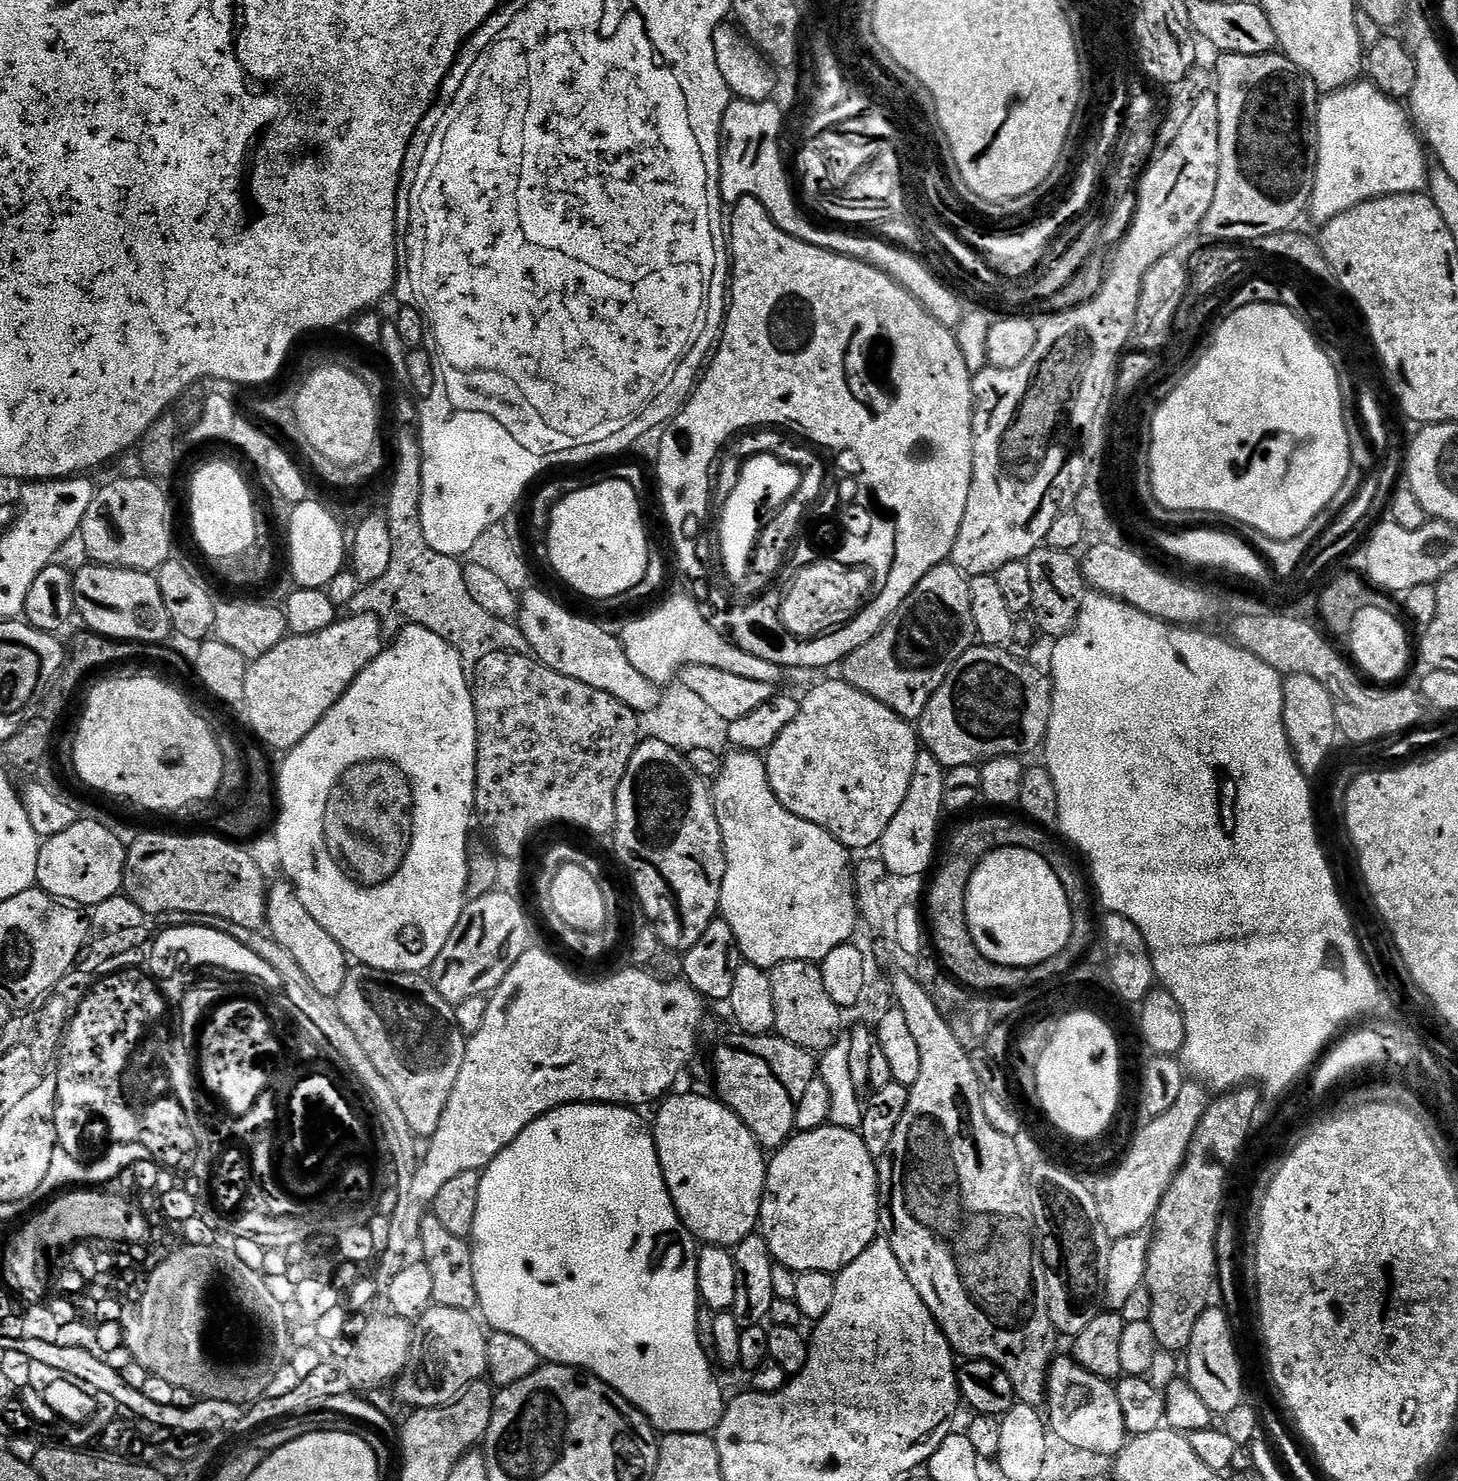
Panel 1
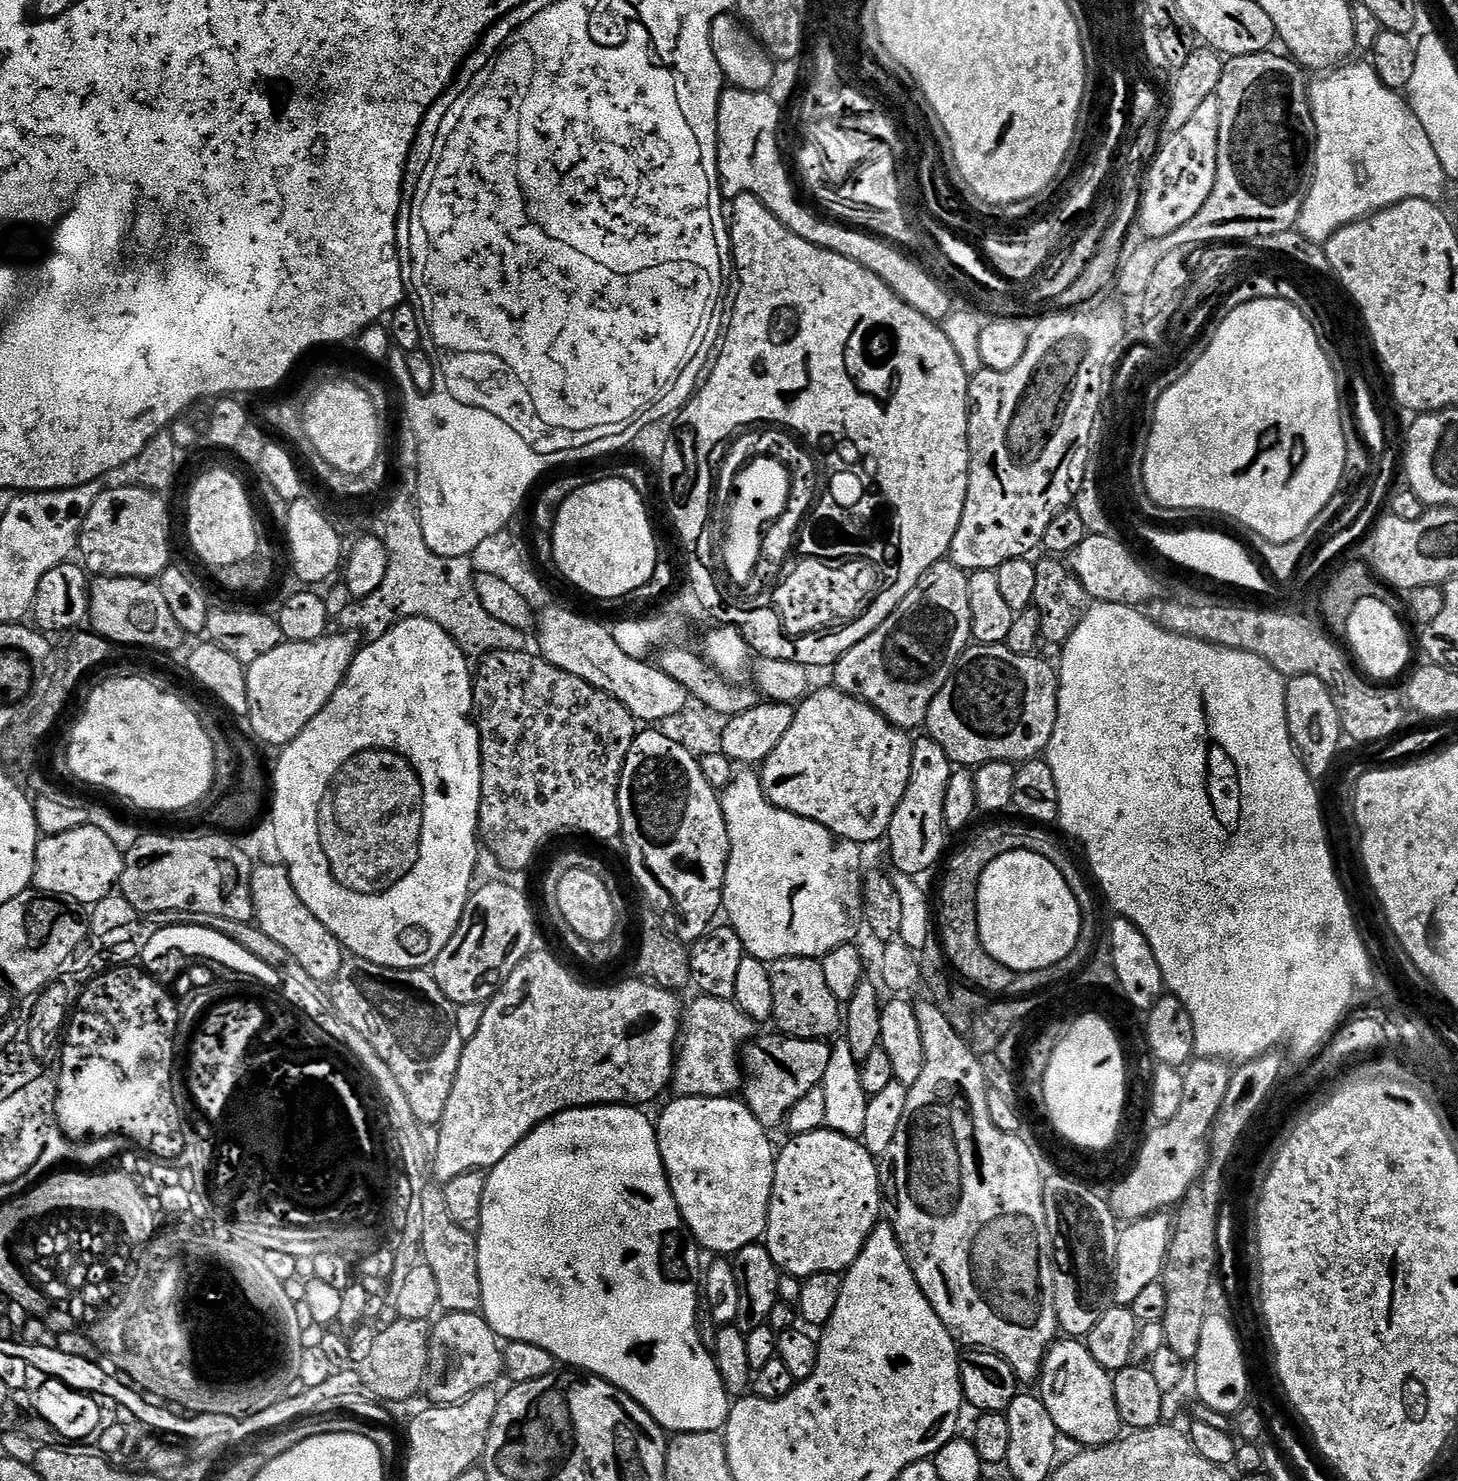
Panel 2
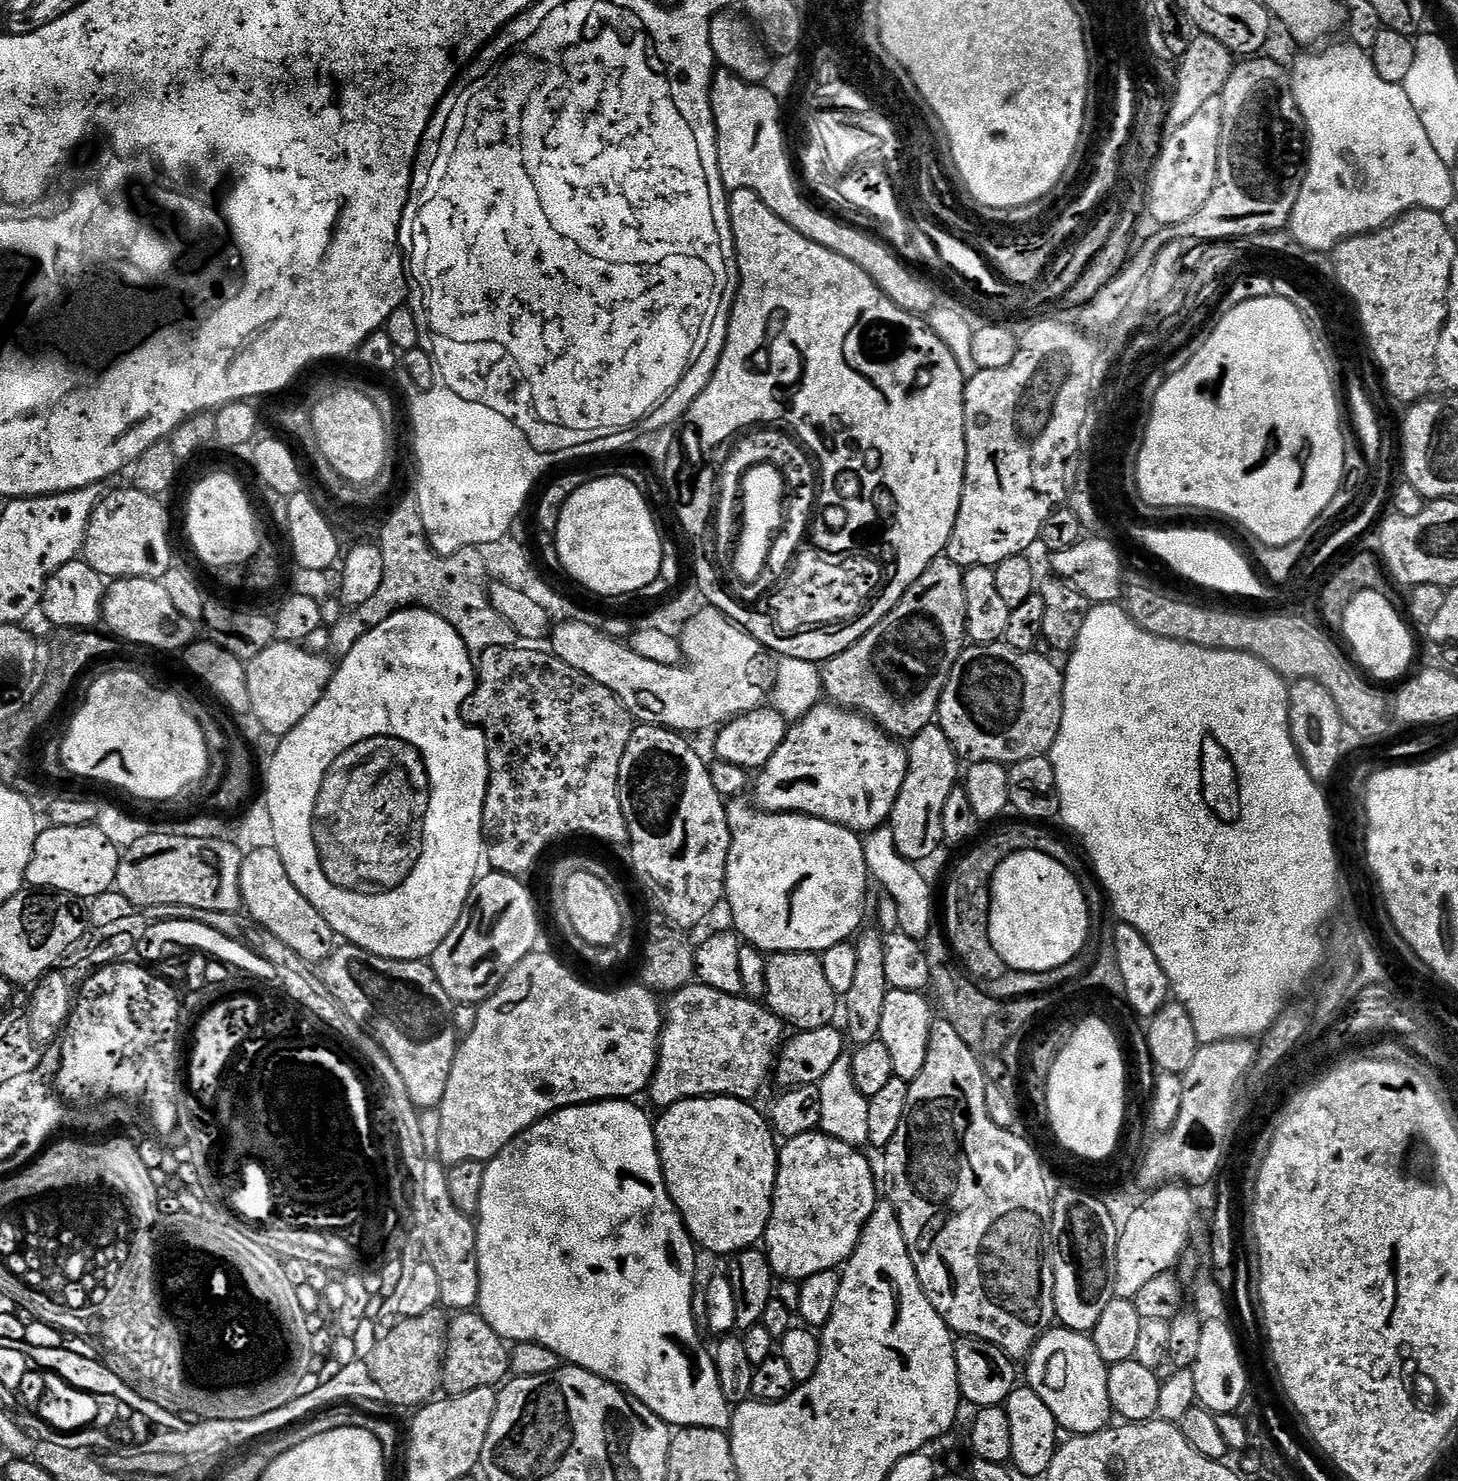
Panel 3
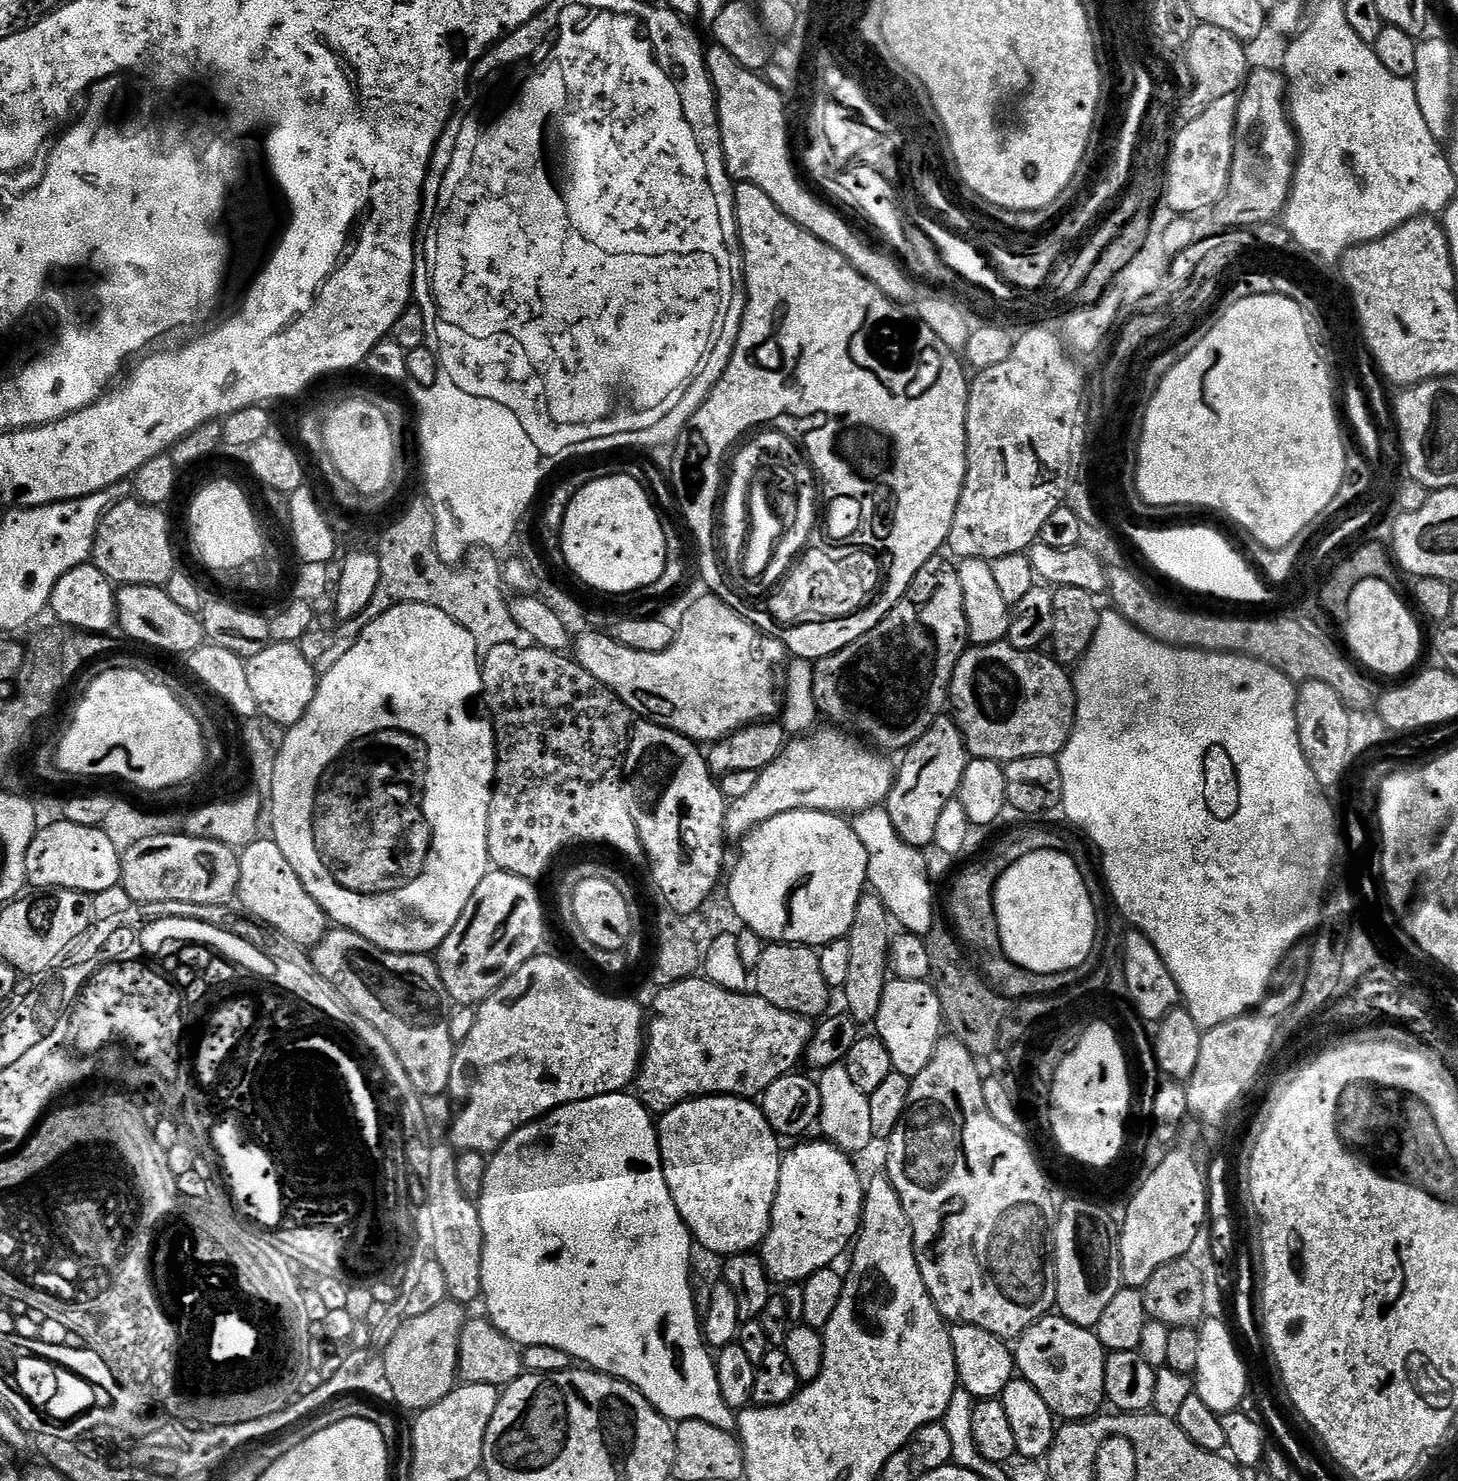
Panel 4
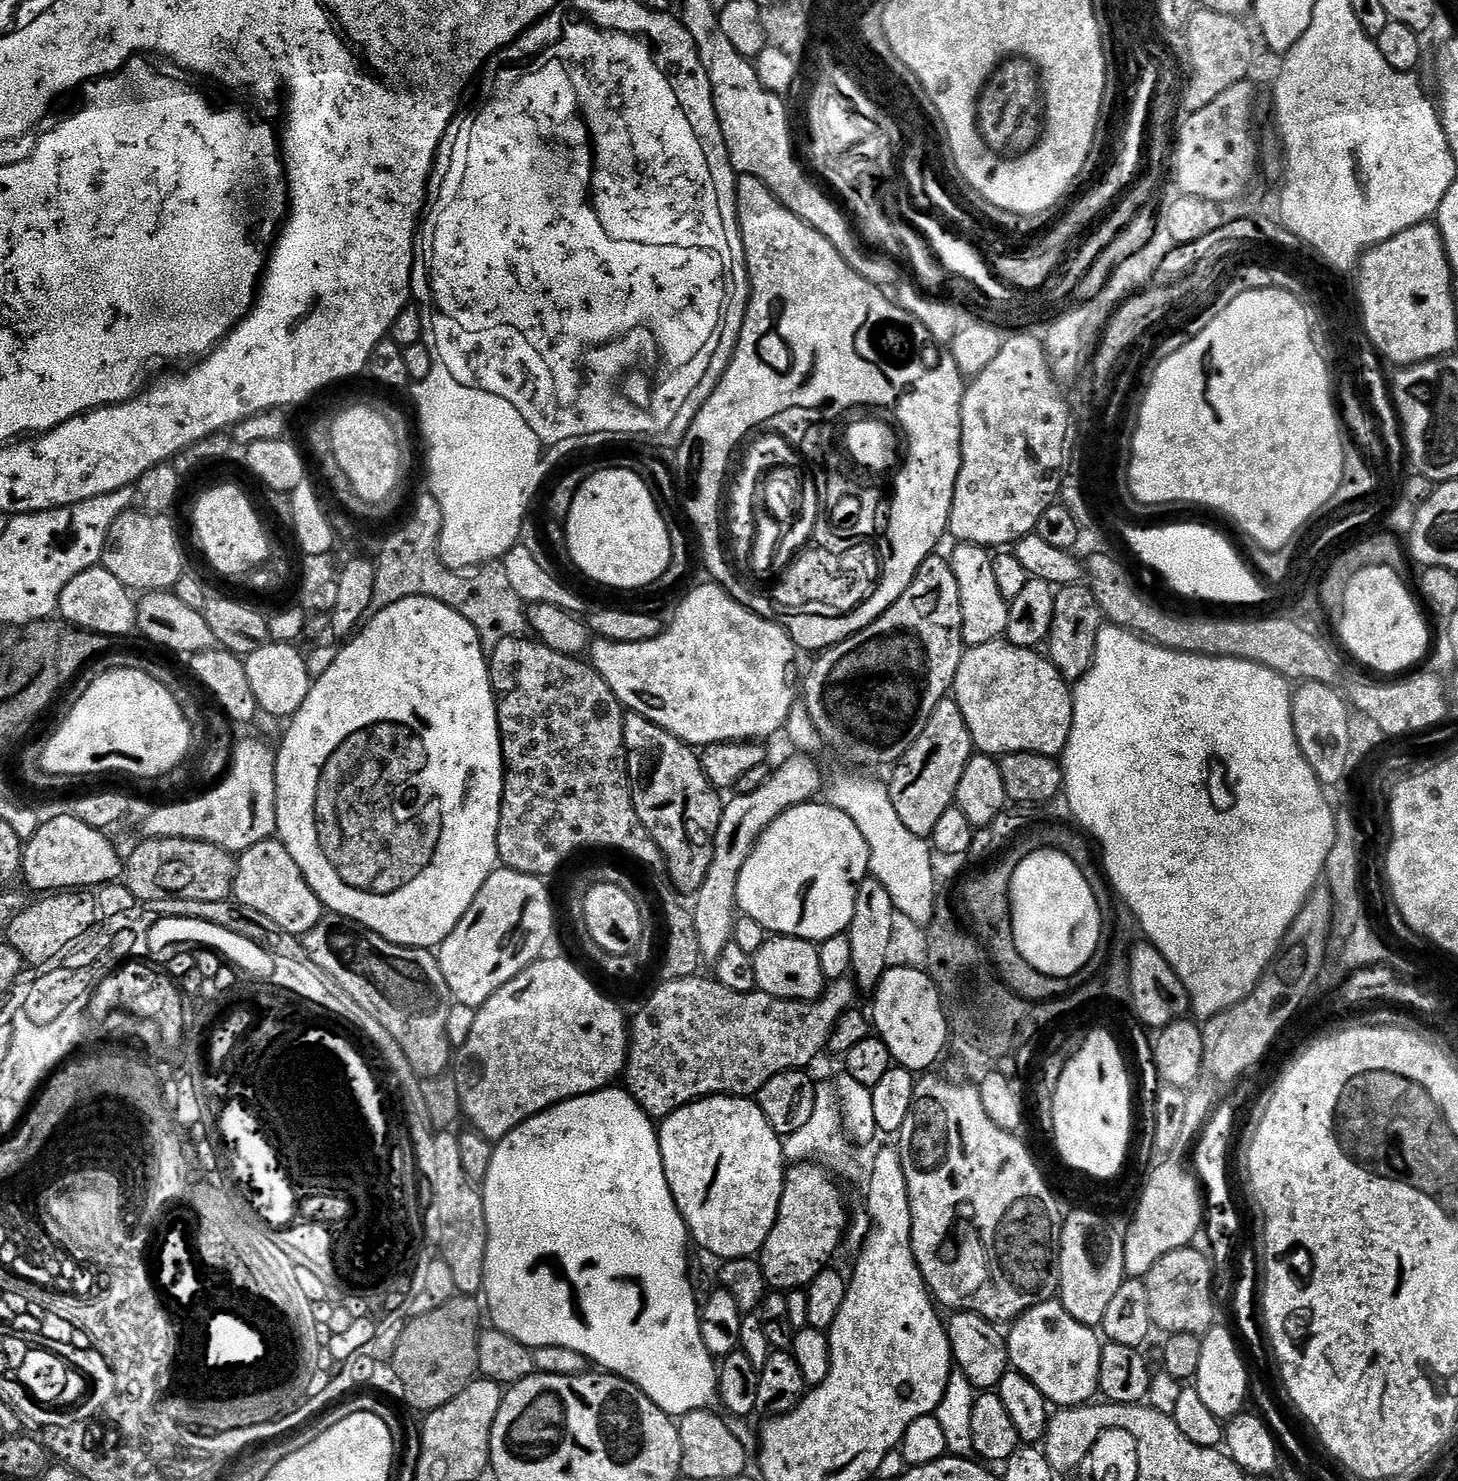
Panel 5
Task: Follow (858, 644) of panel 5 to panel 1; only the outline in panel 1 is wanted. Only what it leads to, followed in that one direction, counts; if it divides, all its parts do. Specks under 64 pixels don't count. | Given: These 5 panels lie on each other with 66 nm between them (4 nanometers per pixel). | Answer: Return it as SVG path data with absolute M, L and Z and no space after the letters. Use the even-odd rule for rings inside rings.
M950 562L931 568L878 634L842 661L843 680L870 694L870 698L882 702L902 719L919 721L954 662L977 643L968 581L969 577Z

